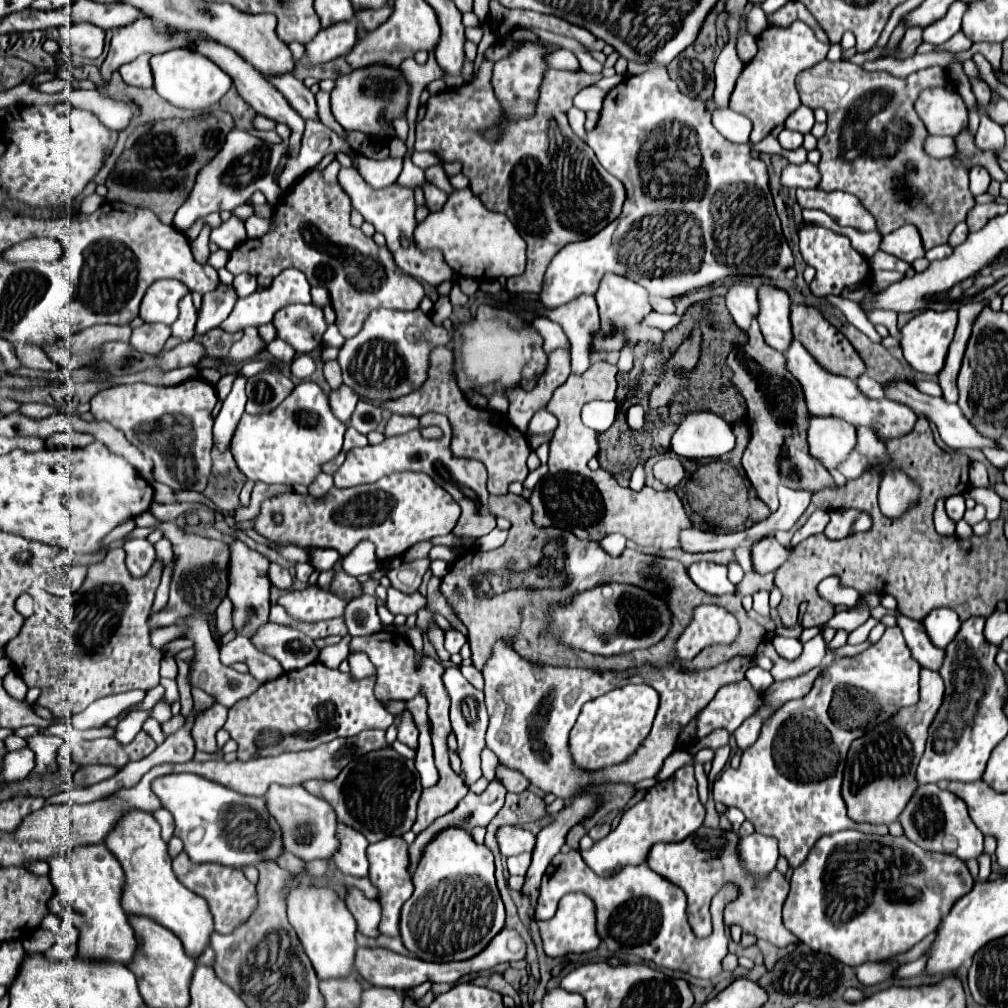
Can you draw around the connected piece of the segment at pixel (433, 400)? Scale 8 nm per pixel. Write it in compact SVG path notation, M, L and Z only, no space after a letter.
M436 348L432 352L432 370L428 370L428 380L424 386L408 396L402 396L400 400L392 400L386 404L388 410L394 414L410 414L410 416L422 416L426 412L440 412L446 414L454 436L452 436L452 454L458 458L476 458L480 460L488 470L488 492L490 494L506 494L508 486L512 482L524 482L528 476L526 458L532 452L526 434L522 434L504 414L498 414L494 410L484 410L468 404L464 398L456 374L454 374L454 352L452 348Z

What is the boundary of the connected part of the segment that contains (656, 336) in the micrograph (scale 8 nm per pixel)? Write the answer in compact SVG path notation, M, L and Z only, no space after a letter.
M608 274L600 282L600 288L596 292L598 308L600 308L600 330L592 336L592 354L600 352L620 352L626 344L636 346L640 342L654 342L662 344L666 338L666 332L660 328L646 328L642 324L642 316L652 312L650 306L650 294L644 286L636 284L634 280L628 280L618 274Z

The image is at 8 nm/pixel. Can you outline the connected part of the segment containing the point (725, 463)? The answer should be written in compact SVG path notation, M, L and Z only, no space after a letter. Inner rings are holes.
M745 421L737 422L733 424L732 428L736 436L736 444L732 452L724 454L720 460L700 464L698 472L686 484L686 498L692 506L692 510L696 514L700 514L706 520L706 524L710 524L714 528L724 528L724 530L742 530L744 522L748 520L748 508L750 508L750 518L754 522L749 519L745 524L746 528L764 520L766 516L770 516L772 511L753 491L750 481L744 477L742 466L740 466L740 458L742 458L744 448L748 446L750 440L748 424ZM748 490L754 492L750 498L748 498Z

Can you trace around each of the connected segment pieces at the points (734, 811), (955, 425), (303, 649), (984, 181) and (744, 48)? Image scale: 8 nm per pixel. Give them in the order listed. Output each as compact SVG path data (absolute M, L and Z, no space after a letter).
M726 808L722 814L724 814L724 816L726 816L730 822L732 822L734 832L738 832L738 828L742 826L742 822L746 820L746 818L744 818L744 814L742 814L738 808Z
M896 382L896 384L888 384L886 388L886 398L890 400L896 400L896 402L904 402L908 404L916 414L924 414L928 420L932 420L940 432L940 438L946 442L946 446L950 446L952 450L966 450L966 448L974 448L974 450L982 450L982 448L994 448L994 450L1000 450L1002 446L992 440L992 438L986 438L984 434L980 434L972 424L970 420L962 414L962 410L958 408L958 404L948 404L944 402L944 398L932 398L932 396L926 396L922 394L916 386L908 384L908 382Z
M274 622L264 624L252 642L256 648L276 658L286 672L302 670L314 664L320 654L316 642L308 634Z
M976 166L970 170L970 192L974 196L984 194L988 190L988 184L990 184L990 174L986 172L986 168Z
M742 32L742 36L738 38L738 54L744 62L750 62L756 54L756 38L748 32Z

